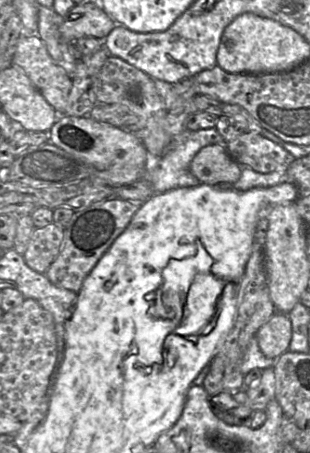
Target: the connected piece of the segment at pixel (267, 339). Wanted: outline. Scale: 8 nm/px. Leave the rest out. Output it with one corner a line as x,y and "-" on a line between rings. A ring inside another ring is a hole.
275,312
256,333
261,352
276,360
288,350
292,336
291,322
287,314

